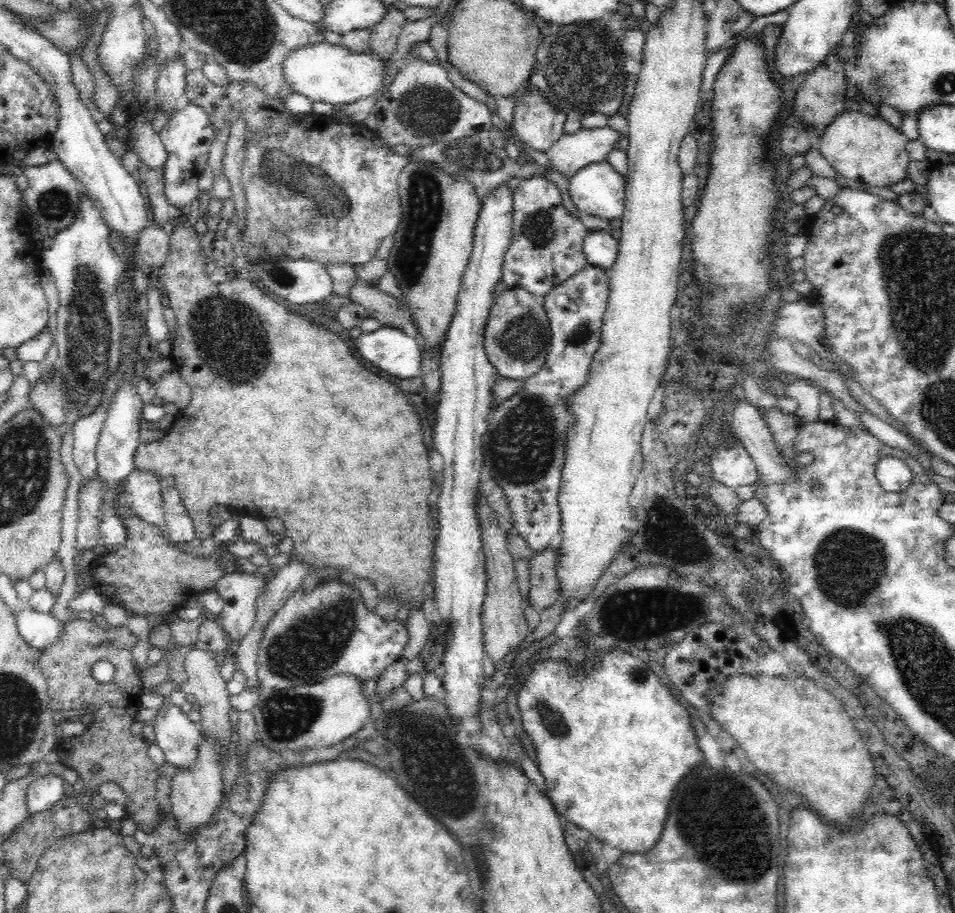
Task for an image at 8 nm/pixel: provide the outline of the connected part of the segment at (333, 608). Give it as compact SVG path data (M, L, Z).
M324 582L313 591L304 593L302 588L285 599L284 606L269 620L257 649L257 675L264 688L288 690L305 684L319 683L331 675L355 675L362 679L378 680L379 676L396 662L406 646L408 632L398 621L384 622L376 613L368 612L362 596L352 584Z

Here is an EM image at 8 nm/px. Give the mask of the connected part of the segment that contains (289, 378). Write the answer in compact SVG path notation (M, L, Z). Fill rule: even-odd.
M184 218L184 224L178 224L178 228L172 232L169 236L170 239L170 247L169 252L166 254L165 261L162 262L162 266L160 266L160 270L156 273L158 277L159 288L163 291L166 300L166 309L173 310L175 314L175 319L177 322L176 333L173 336L173 343L170 348L170 358L173 359L173 363L177 366L177 370L181 374L181 377L188 383L188 386L192 391L192 398L189 402L189 405L178 412L178 418L174 420L174 424L168 430L164 431L164 437L159 440L149 440L148 442L142 444L135 450L135 469L140 471L151 471L154 475L161 478L163 481L166 477L174 476L175 478L175 490L179 493L182 505L186 510L186 514L192 519L194 525L194 534L195 538L206 539L213 536L214 526L212 526L211 518L209 517L210 510L217 505L225 505L230 508L232 511L238 513L239 516L246 515L250 517L254 517L257 519L269 519L271 517L276 517L282 520L284 525L285 535L292 538L294 541L291 552L289 553L289 558L291 561L300 561L300 563L307 564L307 568L309 568L310 574L313 570L317 569L335 569L339 573L339 577L349 577L349 581L353 581L356 578L366 578L371 584L374 584L374 587L377 591L378 598L389 598L390 600L396 600L399 606L403 606L408 604L409 610L422 610L422 606L425 601L429 598L432 598L433 590L434 590L434 567L436 566L435 559L433 556L433 552L435 551L435 542L436 542L436 534L438 528L436 527L437 519L436 519L436 504L435 504L435 486L432 477L432 471L429 464L429 453L428 449L424 445L424 435L422 432L422 420L418 417L419 409L417 407L412 407L411 401L402 393L402 391L398 390L394 384L390 384L390 382L386 382L384 378L378 378L376 374L372 374L372 372L368 372L368 370L364 370L360 364L358 364L358 360L350 354L350 350L348 350L348 346L340 340L340 338L336 338L332 332L328 332L326 328L322 328L322 324L320 326L316 326L316 324L312 324L307 318L304 317L298 318L296 313L290 314L282 304L276 304L272 298L268 298L266 294L262 294L258 288L256 288L256 284L250 281L248 278L242 280L242 276L237 277L236 280L228 280L224 282L224 284L212 284L212 281L209 279L209 276L206 274L206 258L204 254L201 252L200 246L198 245L199 239L196 237L196 232L194 231L194 227L190 225L190 223L186 224L186 219Z

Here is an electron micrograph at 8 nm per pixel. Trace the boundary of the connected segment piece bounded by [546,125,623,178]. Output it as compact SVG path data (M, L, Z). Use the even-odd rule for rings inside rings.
M610 128L580 129L574 134L564 133L548 150L549 162L570 178L577 170L589 164L606 159L622 133Z

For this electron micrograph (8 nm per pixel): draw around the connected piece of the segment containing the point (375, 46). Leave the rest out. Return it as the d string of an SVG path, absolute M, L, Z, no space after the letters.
M394 4L384 6L385 14L370 28L369 50L382 60L390 58L397 49L397 41L408 20Z

